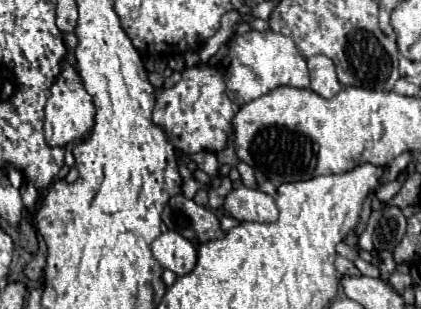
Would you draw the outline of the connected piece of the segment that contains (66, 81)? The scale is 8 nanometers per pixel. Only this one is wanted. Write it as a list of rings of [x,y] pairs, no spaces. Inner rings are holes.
[[[62,65],[62,73],[52,85],[52,93],[46,103],[46,119],[44,119],[44,139],[50,147],[66,147],[74,141],[84,141],[94,125],[94,103],[88,91],[84,89],[78,73],[70,65]]]

